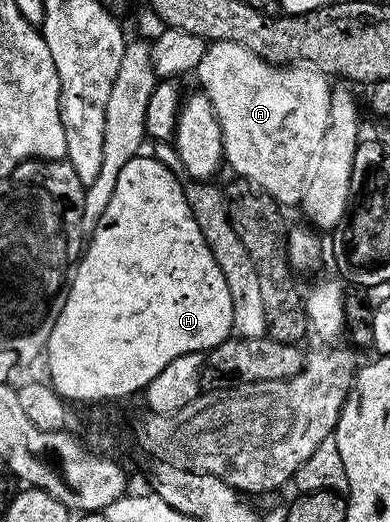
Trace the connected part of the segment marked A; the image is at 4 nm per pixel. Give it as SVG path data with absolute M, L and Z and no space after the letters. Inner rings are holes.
M215 41L207 44L206 54L200 59L196 70L196 78L200 84L201 92L208 95L208 99L212 103L212 107L216 111L216 119L222 128L222 154L227 166L231 165L236 172L242 177L247 177L251 181L251 186L259 185L261 192L267 198L275 197L278 201L290 205L299 200L303 193L303 186L307 179L307 170L309 167L309 159L315 154L316 146L322 138L322 133L328 127L329 121L329 99L331 92L331 82L328 80L327 74L319 73L313 67L287 67L285 65L273 65L264 59L260 59L252 51L248 51L248 47L244 47L240 43L232 43L231 41Z

